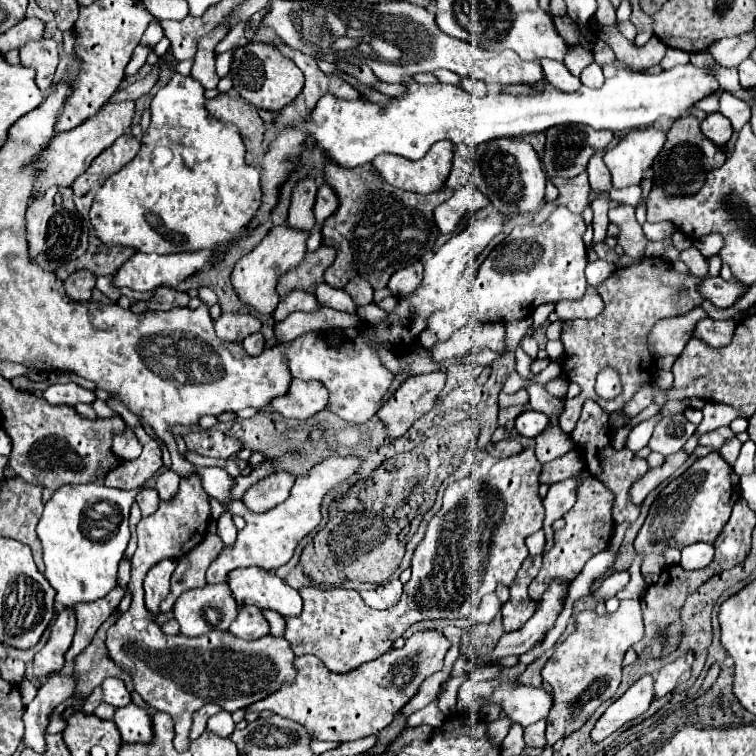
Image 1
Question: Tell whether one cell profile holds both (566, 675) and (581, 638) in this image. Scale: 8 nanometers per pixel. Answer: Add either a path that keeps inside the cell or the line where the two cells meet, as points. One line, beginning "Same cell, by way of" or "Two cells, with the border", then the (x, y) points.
Same cell, by way of (569, 657)

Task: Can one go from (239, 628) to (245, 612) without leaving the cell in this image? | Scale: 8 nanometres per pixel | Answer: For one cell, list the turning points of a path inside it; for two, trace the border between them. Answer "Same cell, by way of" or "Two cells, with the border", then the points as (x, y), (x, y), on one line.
Same cell, by way of (244, 620)

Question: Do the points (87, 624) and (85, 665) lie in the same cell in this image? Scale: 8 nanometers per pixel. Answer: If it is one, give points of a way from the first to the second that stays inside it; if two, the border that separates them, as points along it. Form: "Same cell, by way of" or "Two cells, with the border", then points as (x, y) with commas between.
Two cells, with the border (73, 663), (76, 657), (82, 651), (85, 651), (94, 640), (98, 629), (116, 611)

